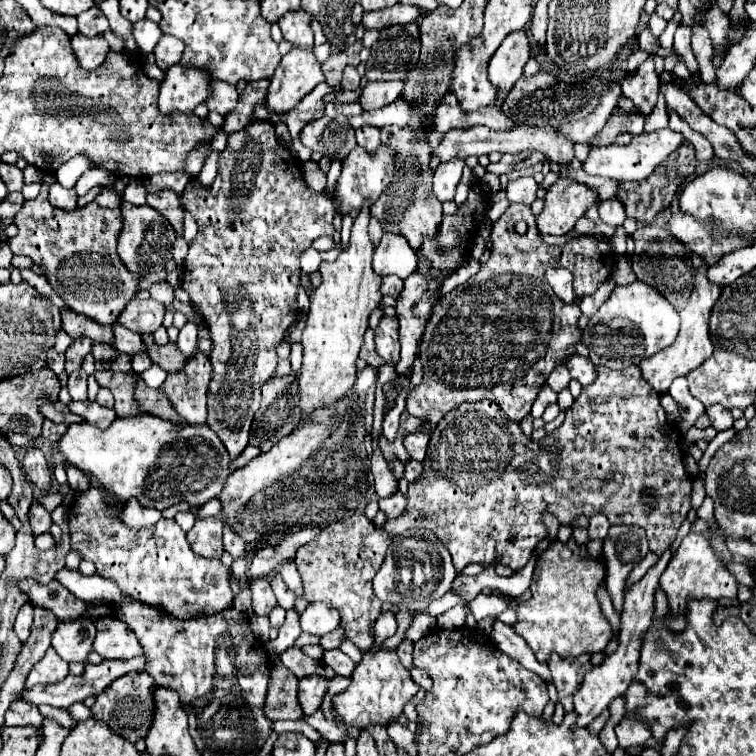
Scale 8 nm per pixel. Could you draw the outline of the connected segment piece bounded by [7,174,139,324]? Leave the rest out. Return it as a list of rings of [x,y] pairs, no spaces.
[[[45,174],[41,194],[35,200],[25,200],[21,212],[15,216],[19,228],[15,238],[9,238],[13,254],[29,256],[41,268],[53,290],[69,304],[71,310],[93,318],[101,324],[113,324],[123,312],[125,304],[135,296],[139,276],[131,274],[117,256],[117,238],[121,232],[119,196],[105,188],[85,208],[63,212],[53,208],[47,200],[49,186],[55,182],[53,174]]]

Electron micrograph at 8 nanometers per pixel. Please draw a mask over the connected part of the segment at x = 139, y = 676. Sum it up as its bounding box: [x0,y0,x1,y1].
[91,672,153,744]

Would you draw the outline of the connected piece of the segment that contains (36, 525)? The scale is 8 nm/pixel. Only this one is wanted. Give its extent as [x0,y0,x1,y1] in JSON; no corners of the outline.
[29,502,53,536]

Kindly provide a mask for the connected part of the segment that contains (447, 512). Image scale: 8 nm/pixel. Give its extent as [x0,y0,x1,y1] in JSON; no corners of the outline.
[383,366,693,572]

